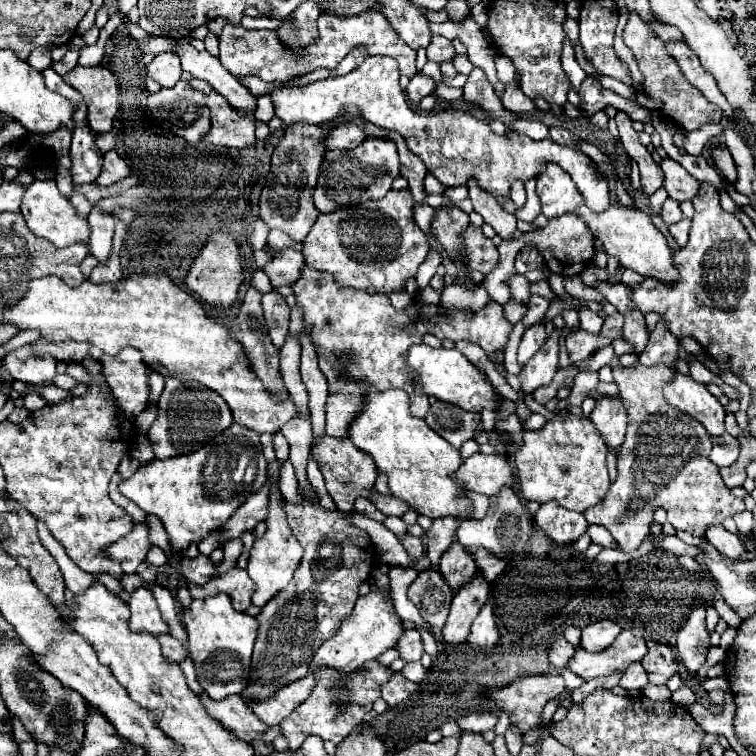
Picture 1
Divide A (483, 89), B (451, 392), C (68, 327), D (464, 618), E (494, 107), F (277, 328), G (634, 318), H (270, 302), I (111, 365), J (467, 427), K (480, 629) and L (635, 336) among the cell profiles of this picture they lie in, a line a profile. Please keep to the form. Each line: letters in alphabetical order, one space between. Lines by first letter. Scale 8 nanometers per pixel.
A E
B
C
D
F H
G L
I
J
K

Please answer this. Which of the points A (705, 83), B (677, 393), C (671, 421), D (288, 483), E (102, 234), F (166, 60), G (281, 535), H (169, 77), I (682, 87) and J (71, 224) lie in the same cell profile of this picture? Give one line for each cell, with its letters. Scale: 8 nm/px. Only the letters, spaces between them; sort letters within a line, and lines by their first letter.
A
B
C
D
E
F H
G
I
J

